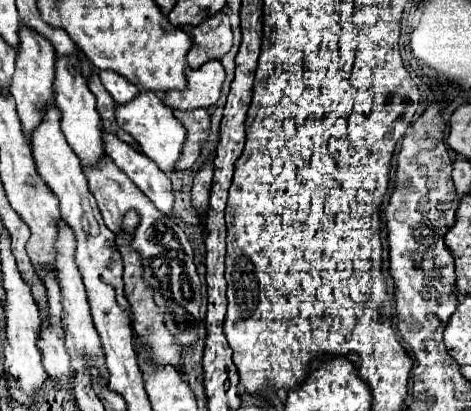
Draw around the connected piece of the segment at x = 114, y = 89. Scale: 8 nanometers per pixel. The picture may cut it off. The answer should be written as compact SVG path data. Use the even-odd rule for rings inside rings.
M99 72L99 78L101 78L103 86L107 88L107 92L113 96L113 100L117 104L131 102L139 94L139 88L137 86L133 86L123 76L117 76L115 72Z

